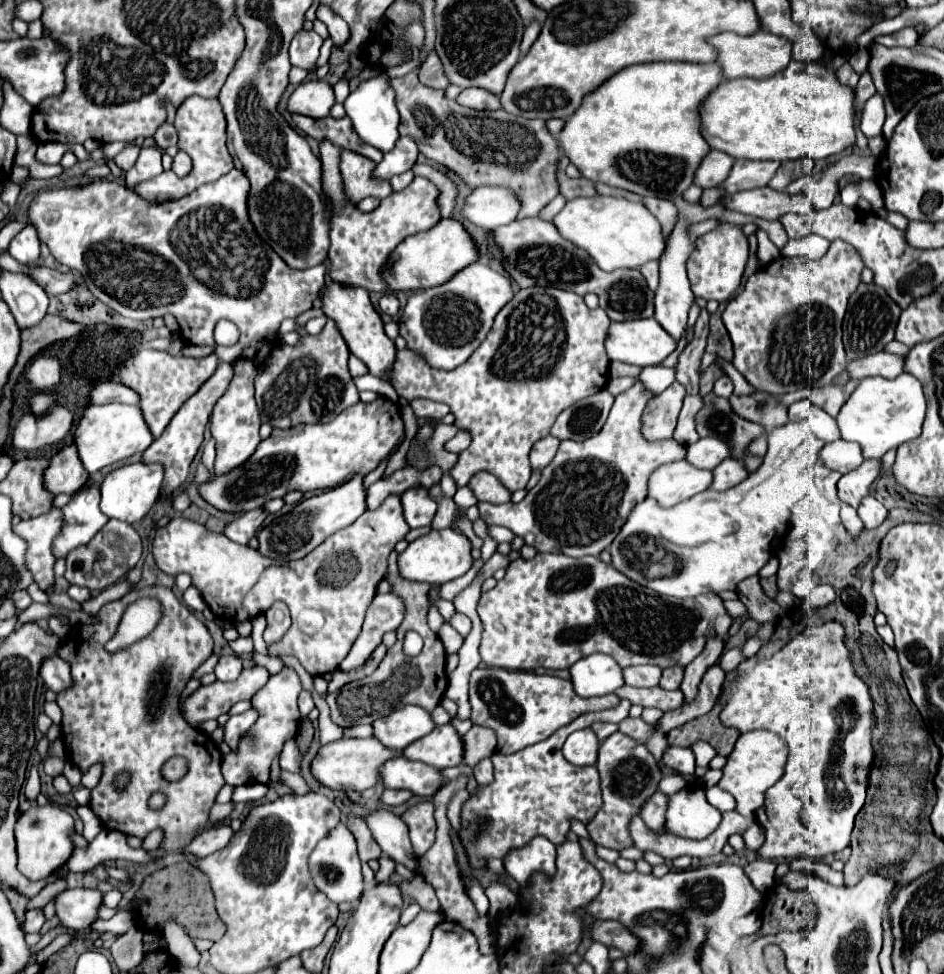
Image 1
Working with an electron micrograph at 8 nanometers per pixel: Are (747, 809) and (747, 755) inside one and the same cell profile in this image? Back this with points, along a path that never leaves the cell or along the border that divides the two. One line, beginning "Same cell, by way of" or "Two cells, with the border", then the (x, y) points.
Same cell, by way of (744, 778)

